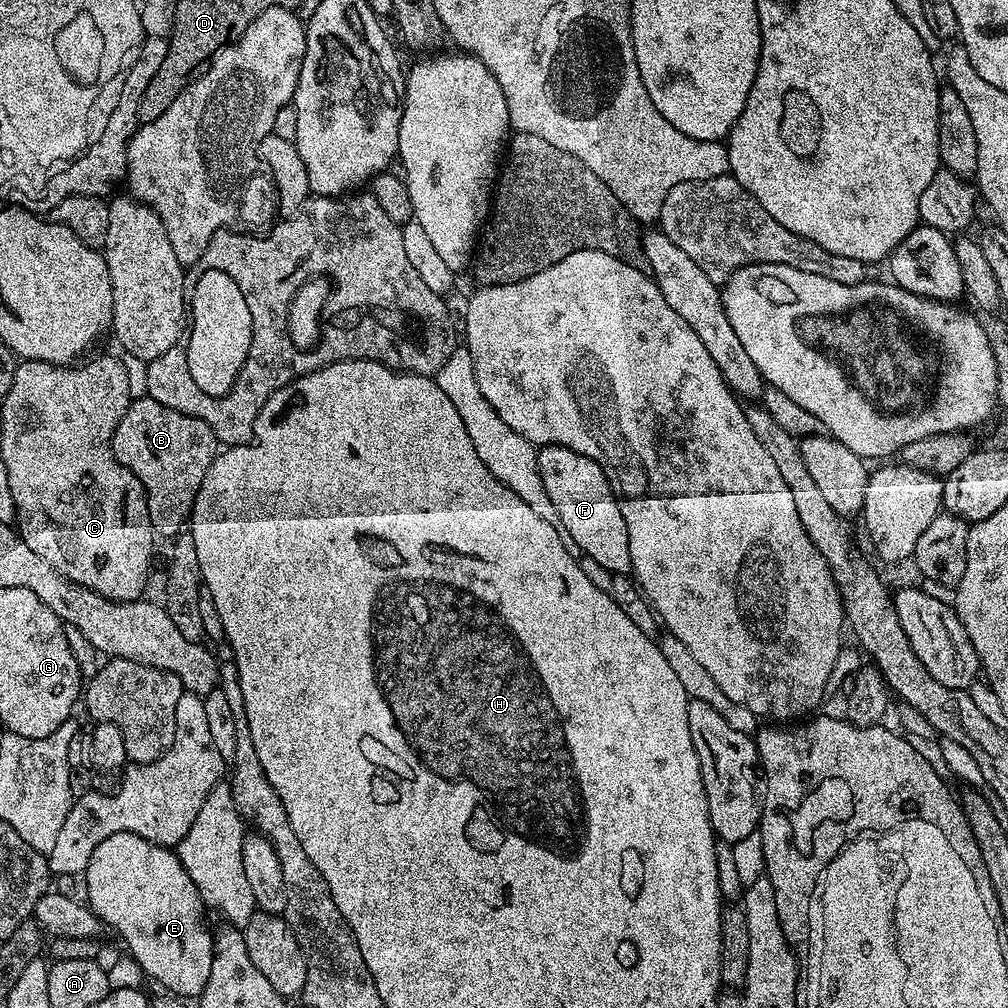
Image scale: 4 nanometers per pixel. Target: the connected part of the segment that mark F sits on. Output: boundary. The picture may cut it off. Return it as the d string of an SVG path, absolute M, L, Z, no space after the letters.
M546 444L537 451L536 469L542 486L546 486L547 497L558 512L563 535L574 548L576 543L575 551L585 552L598 567L608 572L631 573L626 518L622 518L622 510L614 498L614 490L610 490L602 466L598 466L594 458L586 458L586 454L578 454L566 446Z

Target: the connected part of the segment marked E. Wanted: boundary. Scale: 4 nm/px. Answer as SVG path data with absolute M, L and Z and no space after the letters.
M133 832L110 834L90 854L90 862L82 873L86 882L86 903L94 915L124 939L127 955L136 960L143 975L157 980L165 993L181 998L199 998L210 978L213 933L204 925L206 905L198 886L186 874L179 855L171 847L155 844Z

